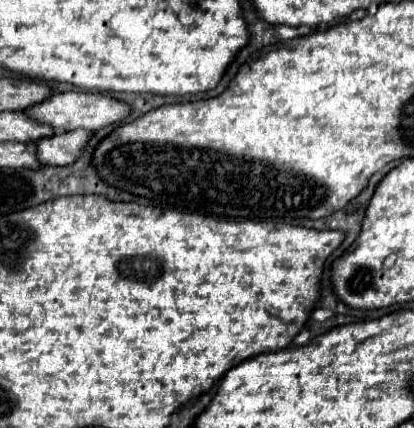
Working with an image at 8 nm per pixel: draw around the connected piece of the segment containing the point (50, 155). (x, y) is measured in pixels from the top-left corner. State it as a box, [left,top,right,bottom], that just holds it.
[36,129,94,167]

